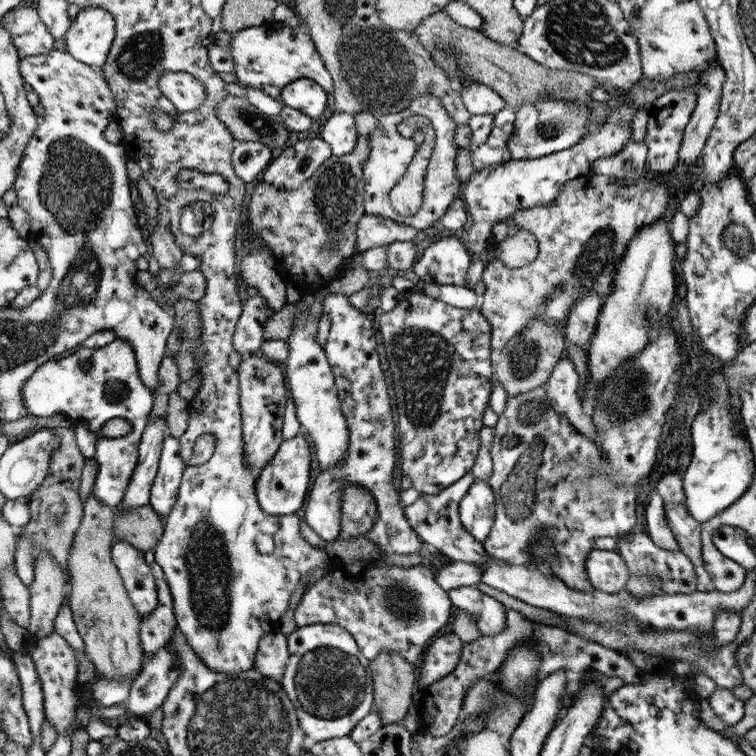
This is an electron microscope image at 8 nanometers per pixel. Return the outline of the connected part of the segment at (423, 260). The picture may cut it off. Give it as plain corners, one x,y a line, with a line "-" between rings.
454,236
435,238
422,251
412,267
420,281
470,288
466,284
466,273
474,258
463,240

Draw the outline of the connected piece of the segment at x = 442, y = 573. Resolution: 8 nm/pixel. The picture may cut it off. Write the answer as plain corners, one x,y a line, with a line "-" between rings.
450,562
433,567
435,581
445,590
473,587
481,580
484,564

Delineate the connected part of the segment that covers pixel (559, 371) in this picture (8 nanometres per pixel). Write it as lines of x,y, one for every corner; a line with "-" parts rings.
563,356
555,365
547,382
547,398
551,407
559,415
566,417
580,433
593,443
597,436
597,428
590,412
584,408
578,390
578,374
572,359

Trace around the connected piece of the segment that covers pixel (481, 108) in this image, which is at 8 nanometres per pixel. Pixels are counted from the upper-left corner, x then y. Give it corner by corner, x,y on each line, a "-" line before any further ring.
470,81
460,91
464,106
472,115
487,114
494,116
508,106
505,100
494,92
493,88
478,81

